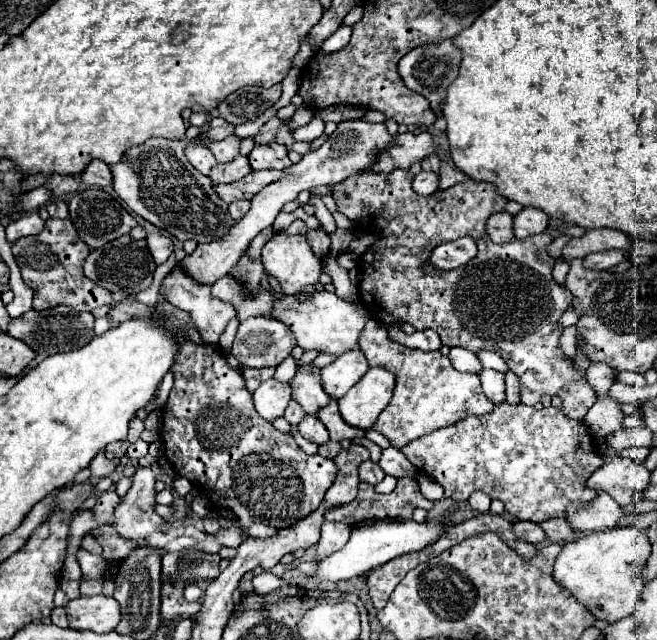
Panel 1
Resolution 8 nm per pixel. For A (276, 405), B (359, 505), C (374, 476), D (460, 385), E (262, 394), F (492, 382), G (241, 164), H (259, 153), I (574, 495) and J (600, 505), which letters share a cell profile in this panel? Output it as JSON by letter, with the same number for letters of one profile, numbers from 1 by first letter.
{"A":1,"B":2,"C":3,"D":4,"E":1,"F":5,"G":6,"H":7,"I":8,"J":9}

